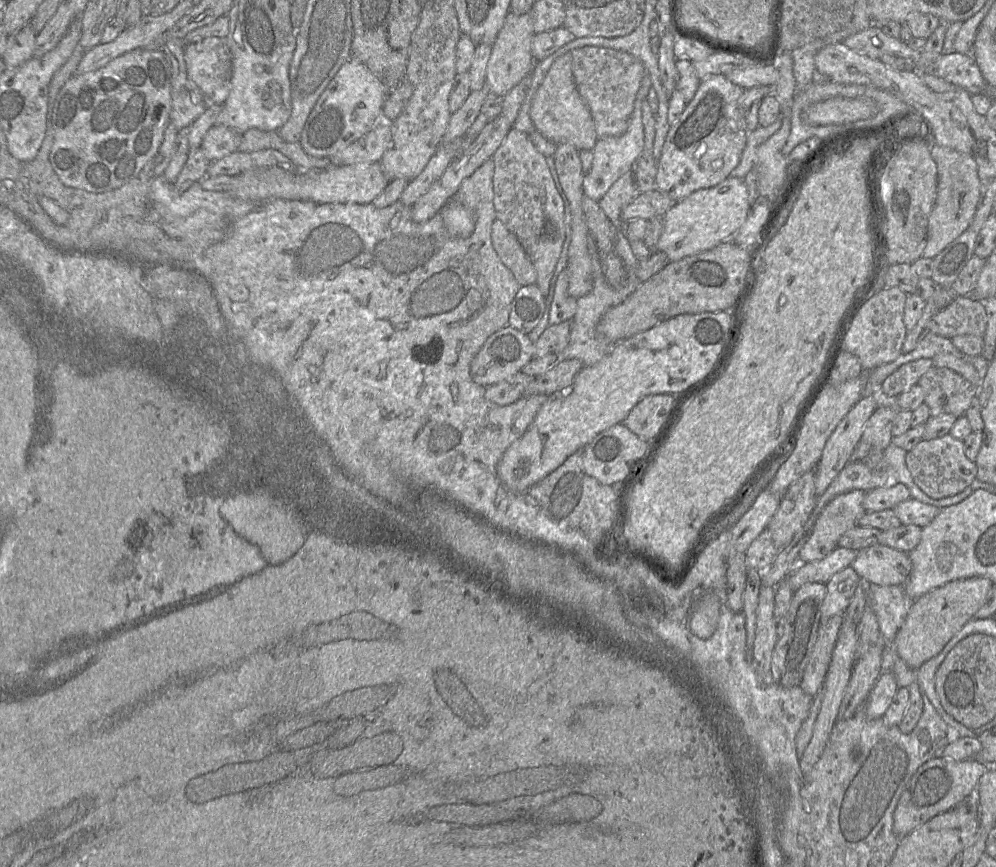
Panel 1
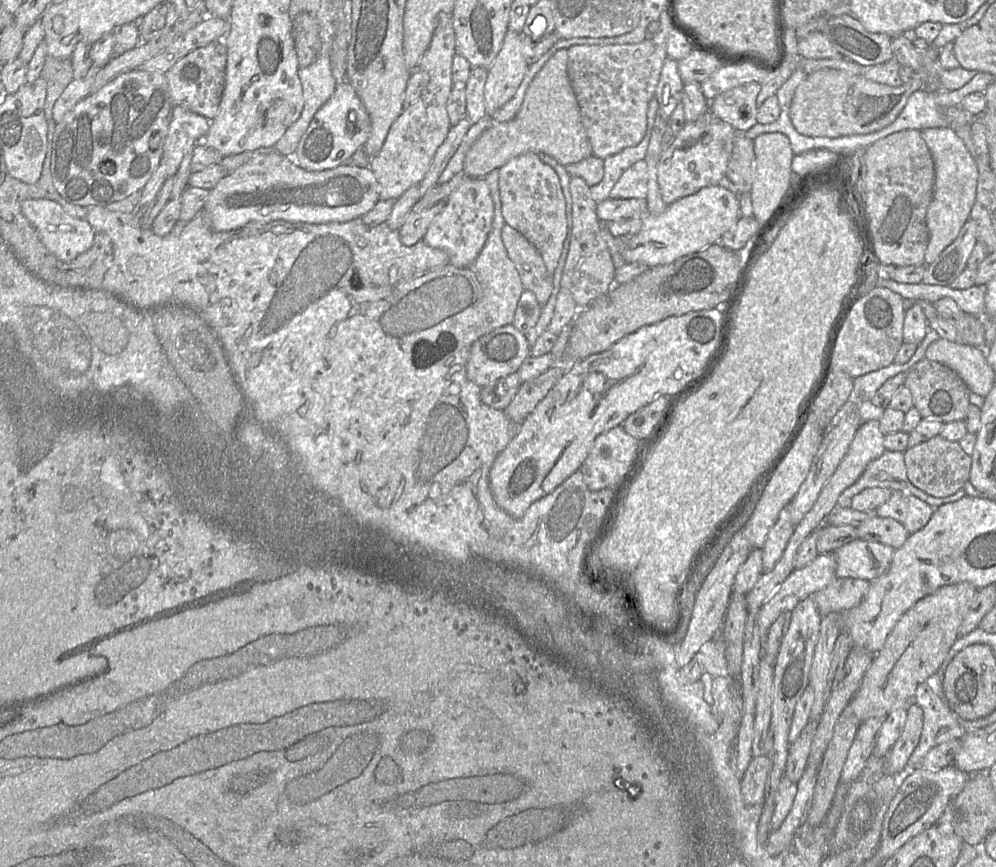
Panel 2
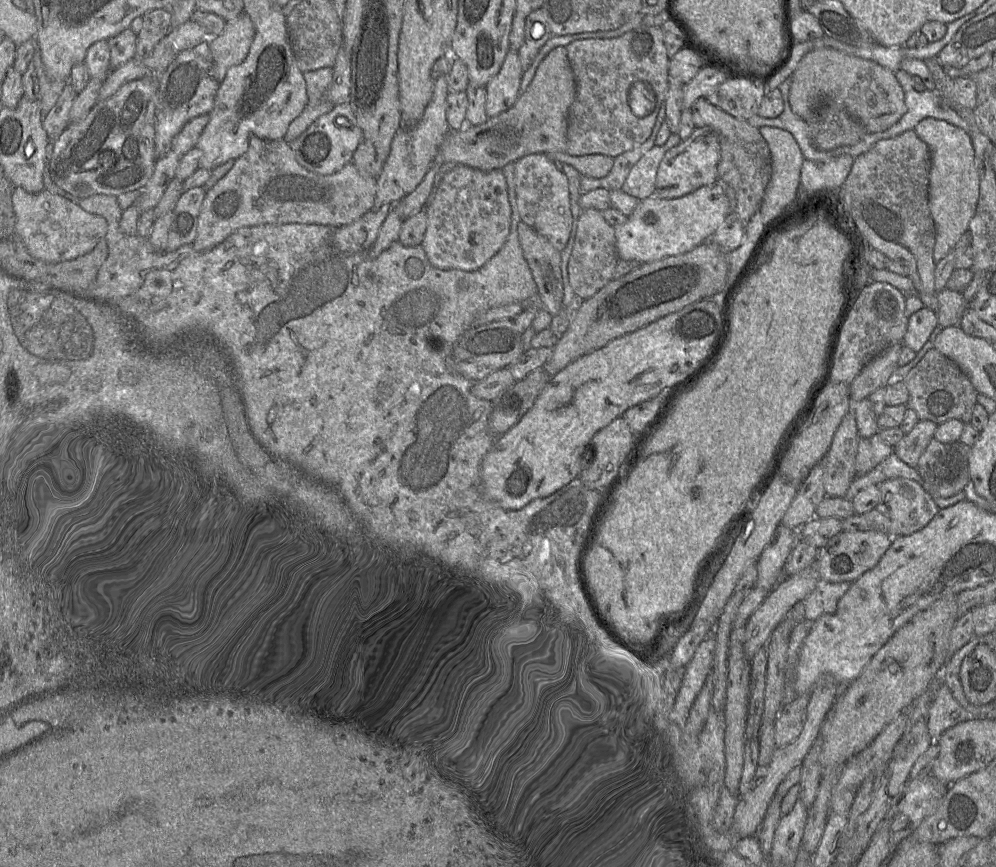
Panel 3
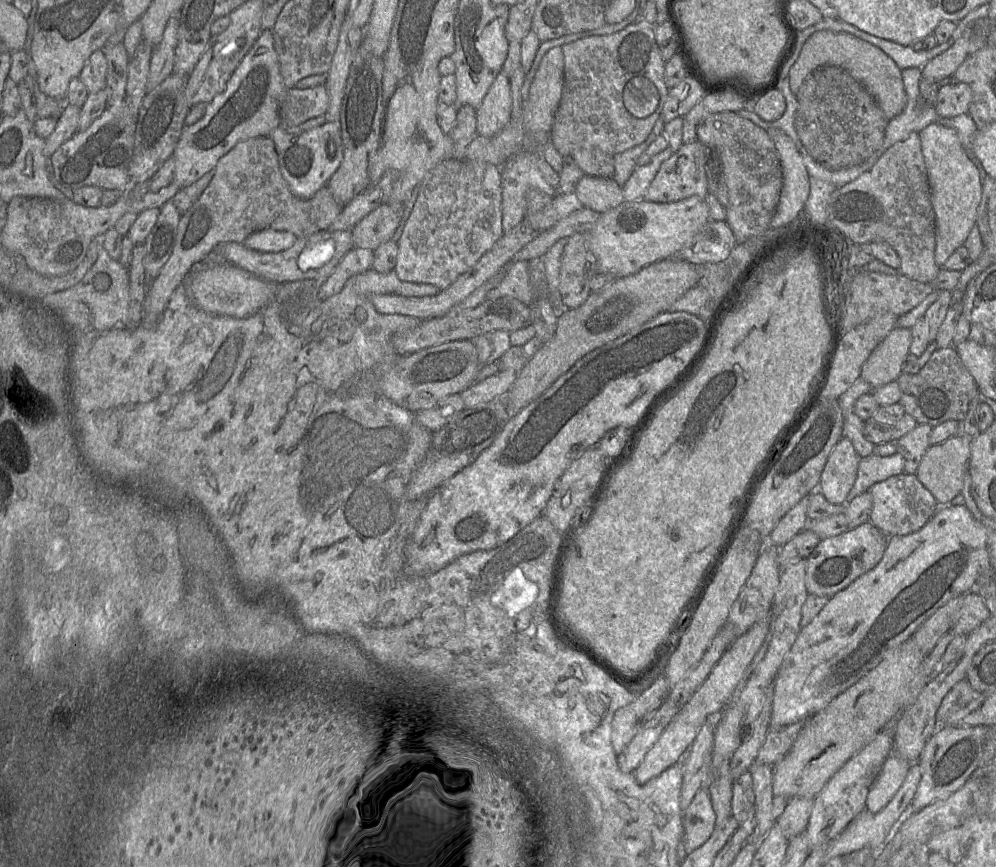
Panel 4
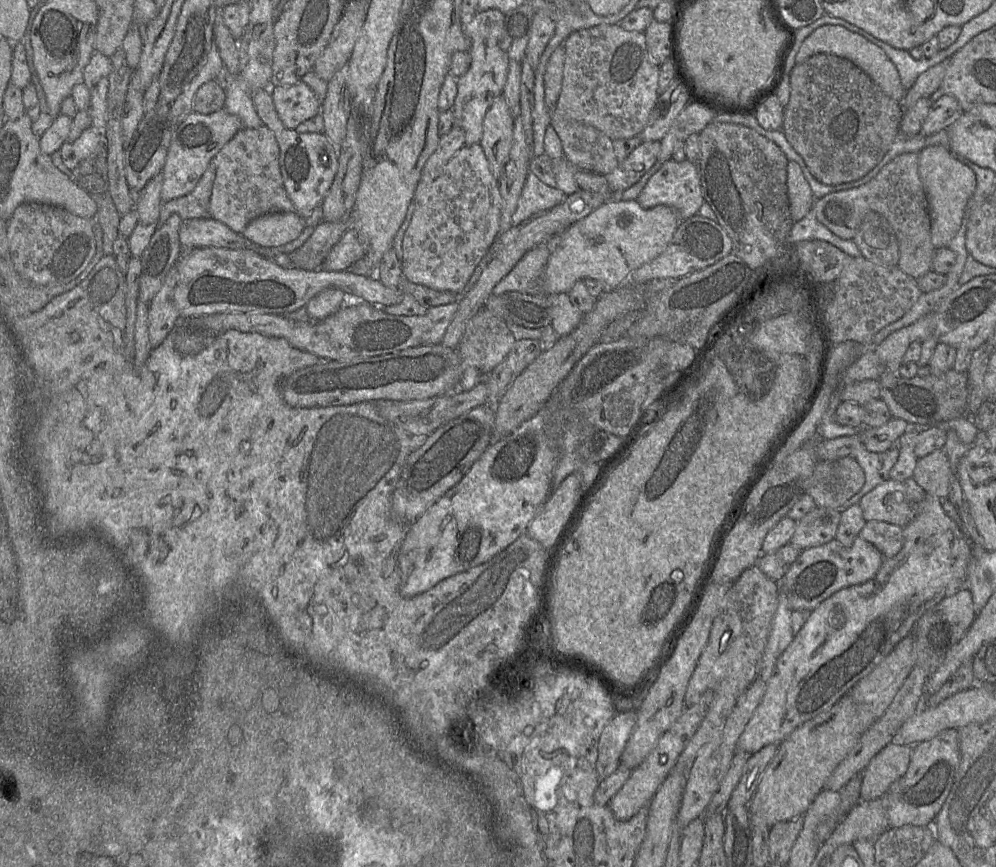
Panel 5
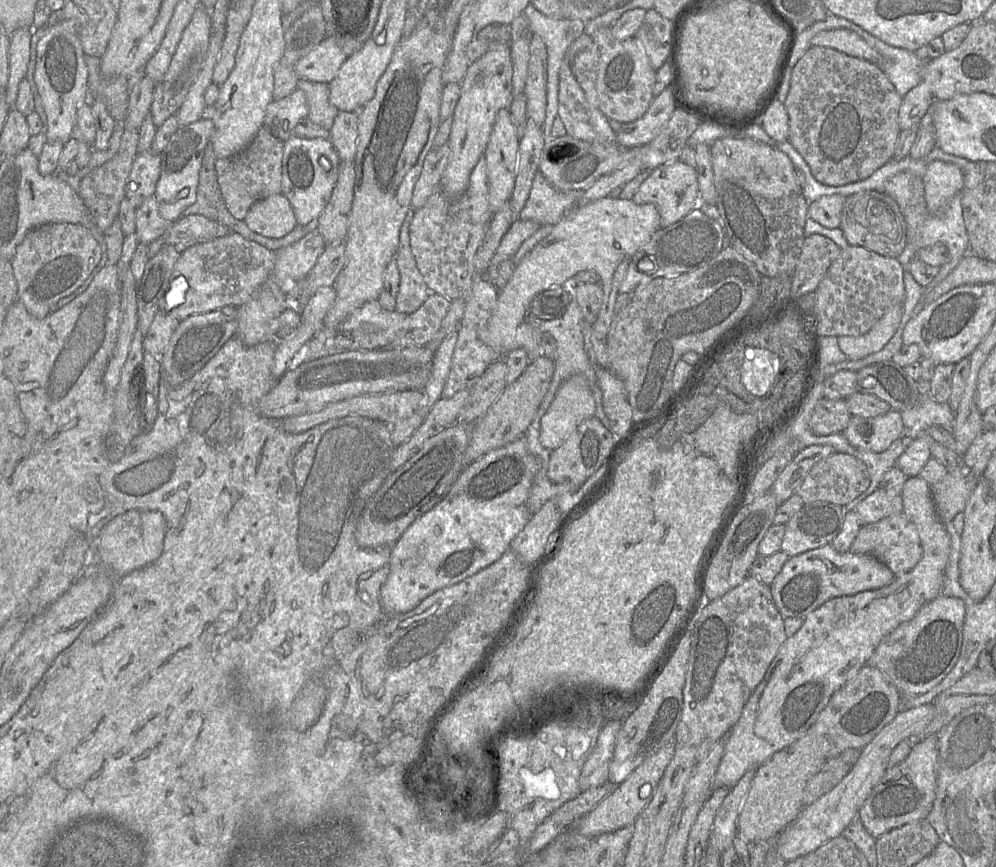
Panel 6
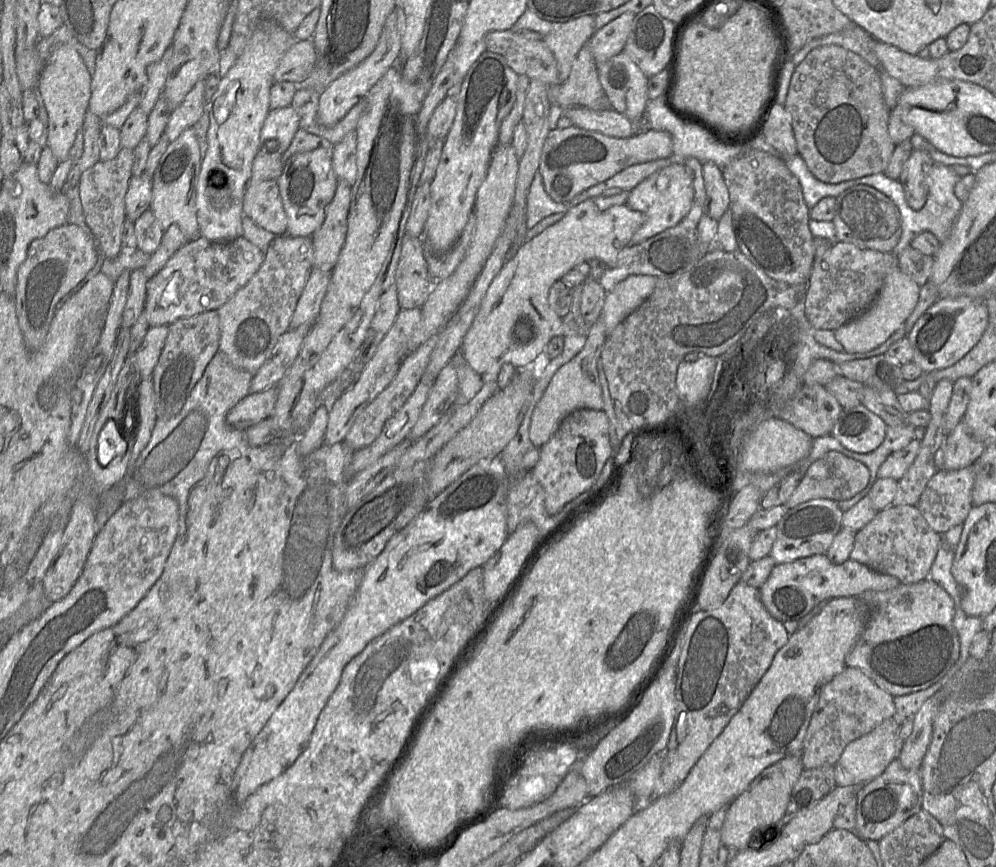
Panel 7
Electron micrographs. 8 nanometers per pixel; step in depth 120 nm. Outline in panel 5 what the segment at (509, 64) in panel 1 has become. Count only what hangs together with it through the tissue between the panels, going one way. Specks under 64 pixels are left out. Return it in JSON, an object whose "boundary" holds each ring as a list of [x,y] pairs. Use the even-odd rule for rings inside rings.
{"boundary":[[[503,94],[497,96],[483,119],[480,146],[496,179],[508,161],[513,138],[514,115]]]}

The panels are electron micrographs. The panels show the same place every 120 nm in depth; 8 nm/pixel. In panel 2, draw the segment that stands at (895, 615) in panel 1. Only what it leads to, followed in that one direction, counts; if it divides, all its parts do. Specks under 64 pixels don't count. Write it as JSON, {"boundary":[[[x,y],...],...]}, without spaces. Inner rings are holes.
{"boundary":[[[836,578],[813,595],[821,617],[829,613],[842,613],[857,606],[865,597],[870,582],[855,578]]]}

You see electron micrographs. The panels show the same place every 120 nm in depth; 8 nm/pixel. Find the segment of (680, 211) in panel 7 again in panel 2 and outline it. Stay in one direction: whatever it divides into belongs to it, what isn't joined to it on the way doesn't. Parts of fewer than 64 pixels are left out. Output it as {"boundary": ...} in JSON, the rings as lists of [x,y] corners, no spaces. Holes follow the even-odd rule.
{"boundary":[[[710,111],[694,122],[686,122],[671,146],[659,157],[657,182],[665,204],[668,206],[701,188],[718,185],[725,176],[735,137],[736,130]]]}

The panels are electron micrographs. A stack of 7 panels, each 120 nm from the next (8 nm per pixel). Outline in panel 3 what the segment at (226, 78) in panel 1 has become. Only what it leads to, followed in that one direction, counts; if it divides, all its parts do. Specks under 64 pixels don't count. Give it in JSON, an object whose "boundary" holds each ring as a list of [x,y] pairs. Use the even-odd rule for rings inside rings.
{"boundary":[[[203,40],[191,49],[182,51],[168,65],[165,71],[159,74],[158,91],[155,109],[155,157],[164,156],[170,149],[173,138],[181,131],[183,126],[192,118],[211,112],[220,82],[214,77],[214,61],[209,46],[209,40]]]}

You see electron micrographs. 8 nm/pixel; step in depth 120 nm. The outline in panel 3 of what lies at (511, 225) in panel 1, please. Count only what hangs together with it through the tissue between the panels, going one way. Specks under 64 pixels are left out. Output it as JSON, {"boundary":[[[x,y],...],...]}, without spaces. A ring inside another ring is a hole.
{"boundary":[[[532,154],[517,160],[515,166],[516,202],[521,222],[543,236],[559,252],[569,239],[571,212],[566,176],[546,154]]]}

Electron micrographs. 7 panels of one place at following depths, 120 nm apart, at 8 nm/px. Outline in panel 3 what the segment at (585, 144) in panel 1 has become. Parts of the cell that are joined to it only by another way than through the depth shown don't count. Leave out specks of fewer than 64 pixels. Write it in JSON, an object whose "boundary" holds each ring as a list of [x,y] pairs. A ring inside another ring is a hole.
{"boundary":[[[564,46],[552,49],[539,64],[535,75],[517,101],[509,110],[488,118],[480,125],[466,125],[461,130],[451,130],[444,139],[436,161],[438,164],[457,163],[482,171],[502,169],[509,163],[532,154],[547,154],[549,152],[565,152],[567,145],[567,115],[569,107],[576,95],[575,78]]]}

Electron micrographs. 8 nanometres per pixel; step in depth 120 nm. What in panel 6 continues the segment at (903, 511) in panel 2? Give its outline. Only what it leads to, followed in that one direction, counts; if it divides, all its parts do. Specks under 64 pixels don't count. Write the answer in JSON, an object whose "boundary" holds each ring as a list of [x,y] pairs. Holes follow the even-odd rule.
{"boundary":[[[877,488],[855,508],[861,524],[877,522],[885,517],[903,512],[901,492]]]}

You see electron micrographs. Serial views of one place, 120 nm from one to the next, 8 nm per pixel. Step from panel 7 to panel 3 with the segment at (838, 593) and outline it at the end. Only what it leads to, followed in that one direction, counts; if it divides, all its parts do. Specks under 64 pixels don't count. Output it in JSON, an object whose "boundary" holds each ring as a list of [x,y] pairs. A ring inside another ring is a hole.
{"boundary":[[[841,531],[817,550],[815,568],[821,582],[853,582],[873,568],[891,545],[892,536],[879,531]]]}

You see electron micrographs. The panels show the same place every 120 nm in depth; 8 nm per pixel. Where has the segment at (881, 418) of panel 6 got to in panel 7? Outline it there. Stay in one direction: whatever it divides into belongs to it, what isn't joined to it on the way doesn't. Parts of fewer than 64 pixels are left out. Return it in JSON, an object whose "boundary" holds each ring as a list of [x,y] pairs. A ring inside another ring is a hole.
{"boundary":[[[863,404],[843,408],[831,435],[845,448],[857,453],[869,453],[883,442],[887,424]]]}

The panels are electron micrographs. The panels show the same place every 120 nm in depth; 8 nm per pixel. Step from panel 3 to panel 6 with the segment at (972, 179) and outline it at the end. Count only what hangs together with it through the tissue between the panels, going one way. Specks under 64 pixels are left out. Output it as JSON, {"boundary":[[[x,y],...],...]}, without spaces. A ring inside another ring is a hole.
{"boundary":[[[941,160],[929,163],[923,183],[926,207],[930,214],[940,214],[950,200],[964,189],[961,169]]]}

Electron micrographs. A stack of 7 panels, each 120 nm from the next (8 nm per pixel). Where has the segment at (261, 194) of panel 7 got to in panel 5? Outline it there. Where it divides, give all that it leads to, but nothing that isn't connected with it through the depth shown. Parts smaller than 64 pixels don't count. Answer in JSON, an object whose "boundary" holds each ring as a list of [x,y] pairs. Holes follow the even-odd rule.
{"boundary":[[[297,211],[268,213],[250,221],[241,235],[260,246],[278,247],[298,238],[304,227],[305,220]]]}

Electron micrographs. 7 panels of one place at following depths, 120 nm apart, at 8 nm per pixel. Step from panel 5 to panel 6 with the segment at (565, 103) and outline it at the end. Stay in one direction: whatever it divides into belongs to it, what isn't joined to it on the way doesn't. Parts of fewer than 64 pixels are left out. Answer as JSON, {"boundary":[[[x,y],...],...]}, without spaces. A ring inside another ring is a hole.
{"boundary":[[[611,27],[599,28],[591,37],[591,45],[578,53],[571,63],[572,73],[587,101],[610,120],[626,124],[639,119],[654,98],[656,71],[634,37],[616,40]]]}

